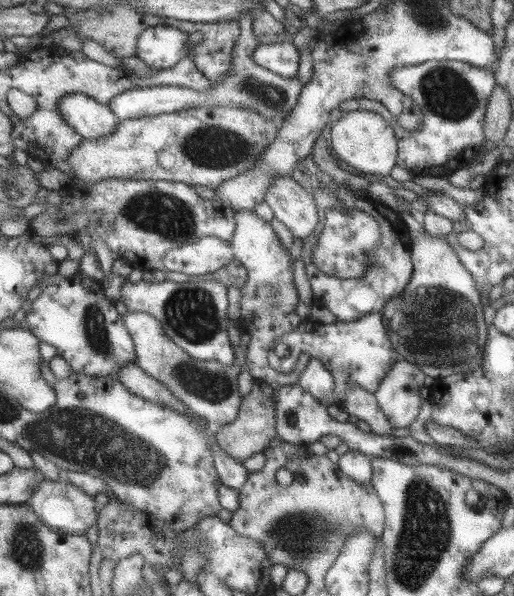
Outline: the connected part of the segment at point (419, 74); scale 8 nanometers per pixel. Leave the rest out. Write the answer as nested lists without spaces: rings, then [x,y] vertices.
[[[427,60],[415,65],[393,66],[388,82],[406,95],[420,109],[421,123],[416,130],[406,130],[380,102],[365,96],[349,98],[341,103],[342,114],[357,109],[378,113],[394,131],[397,143],[397,167],[408,169],[413,176],[447,177],[455,170],[475,163],[479,146],[484,142],[483,124],[487,100],[492,92],[494,70],[473,67],[462,61]]]

